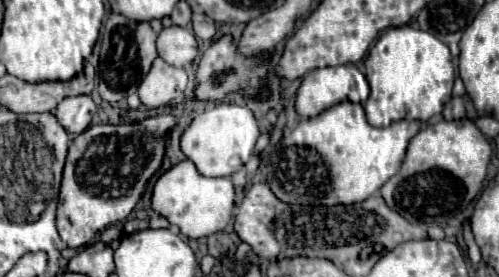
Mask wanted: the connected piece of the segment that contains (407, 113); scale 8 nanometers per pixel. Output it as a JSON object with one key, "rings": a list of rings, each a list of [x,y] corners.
{"rings":[[[404,25],[396,29],[388,29],[382,33],[382,37],[376,41],[376,45],[370,49],[366,61],[366,77],[370,85],[370,97],[364,105],[366,117],[370,125],[384,127],[392,121],[400,119],[418,119],[418,121],[430,121],[430,117],[440,115],[446,101],[452,97],[452,85],[454,85],[454,65],[450,49],[430,33],[424,33],[418,27]]]}

